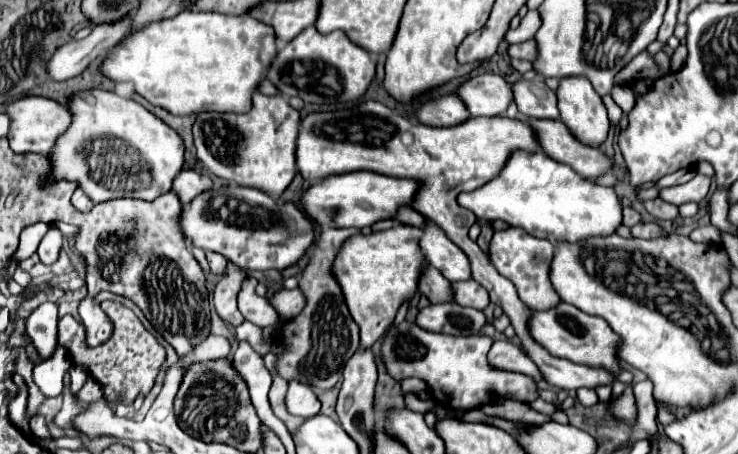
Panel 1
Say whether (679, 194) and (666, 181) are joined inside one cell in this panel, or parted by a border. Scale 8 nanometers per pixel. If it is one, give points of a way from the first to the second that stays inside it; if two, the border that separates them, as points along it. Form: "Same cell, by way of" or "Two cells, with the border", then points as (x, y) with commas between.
Two cells, with the border (660, 188), (681, 185), (682, 183), (688, 182), (690, 181), (690, 179), (693, 179), (697, 174)

